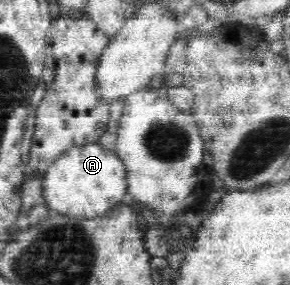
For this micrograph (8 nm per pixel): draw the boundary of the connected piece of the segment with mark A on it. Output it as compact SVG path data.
M91 141L73 145L62 153L45 174L42 188L43 201L53 212L93 219L127 201L128 175L124 161L116 150Z

